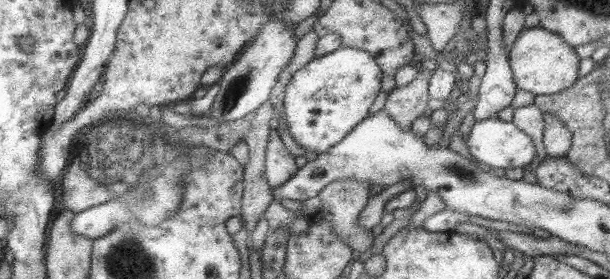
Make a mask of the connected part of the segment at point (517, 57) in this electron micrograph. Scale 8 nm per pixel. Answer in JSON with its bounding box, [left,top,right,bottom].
[509,25,581,95]

